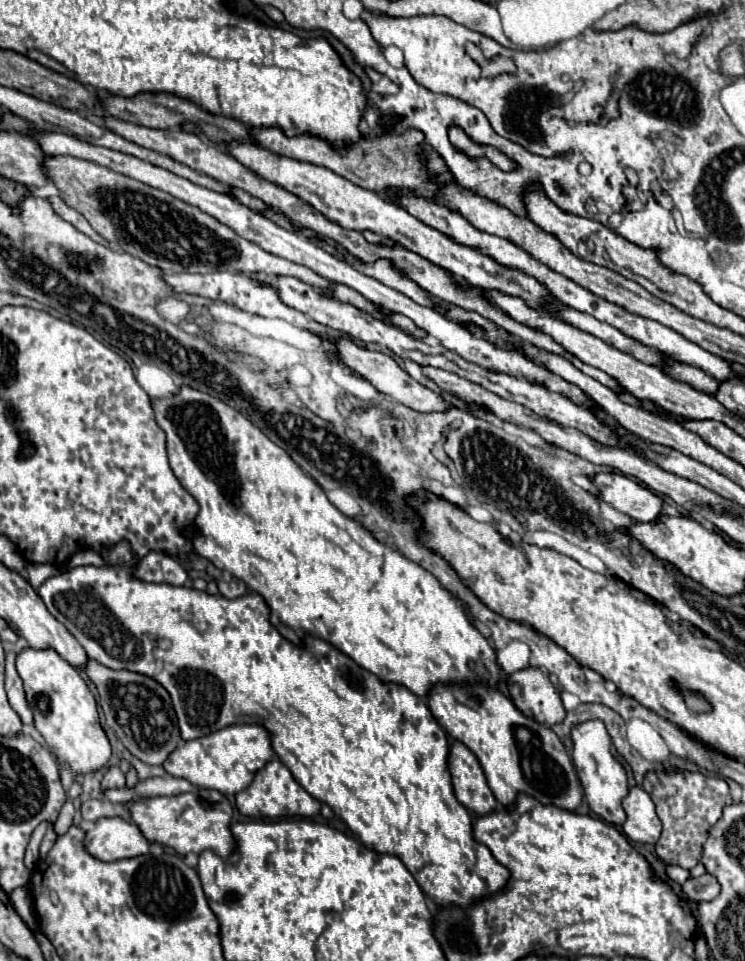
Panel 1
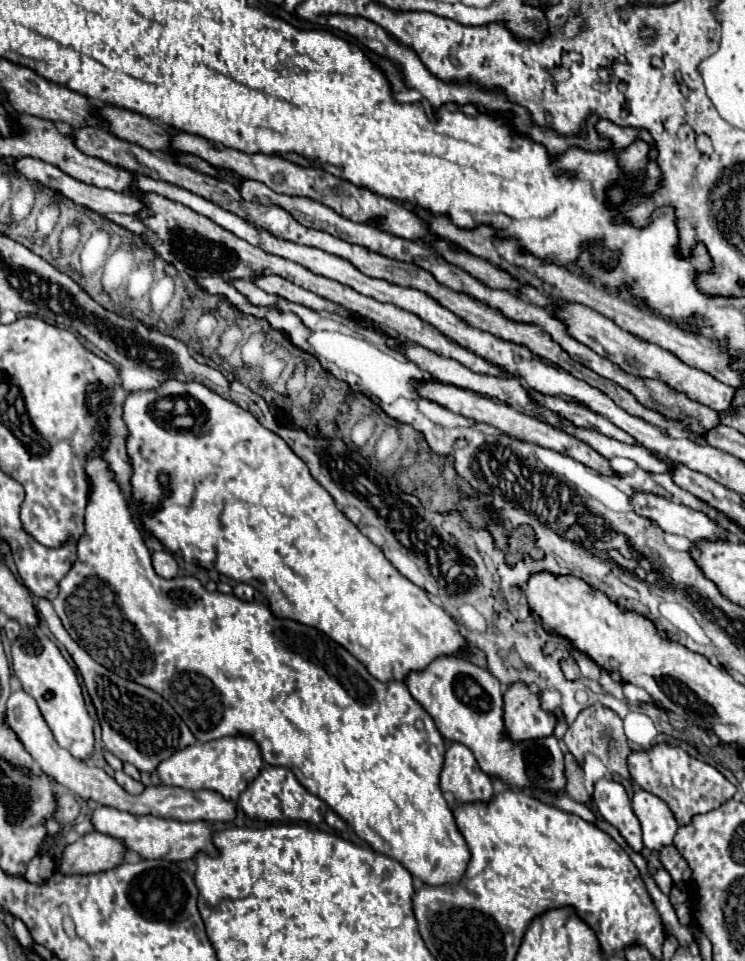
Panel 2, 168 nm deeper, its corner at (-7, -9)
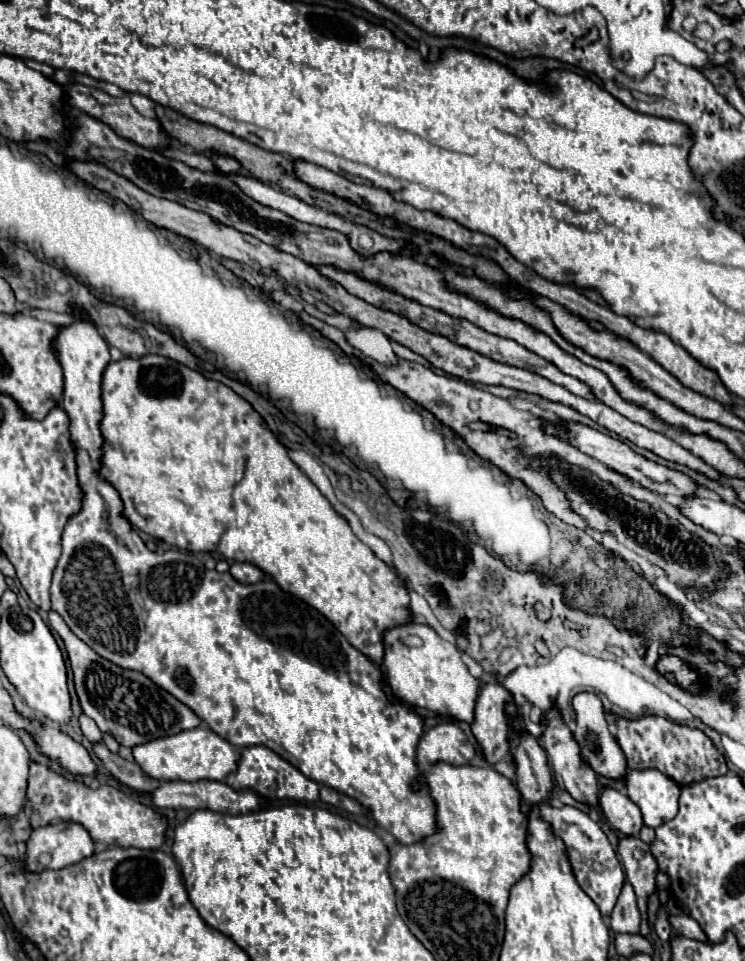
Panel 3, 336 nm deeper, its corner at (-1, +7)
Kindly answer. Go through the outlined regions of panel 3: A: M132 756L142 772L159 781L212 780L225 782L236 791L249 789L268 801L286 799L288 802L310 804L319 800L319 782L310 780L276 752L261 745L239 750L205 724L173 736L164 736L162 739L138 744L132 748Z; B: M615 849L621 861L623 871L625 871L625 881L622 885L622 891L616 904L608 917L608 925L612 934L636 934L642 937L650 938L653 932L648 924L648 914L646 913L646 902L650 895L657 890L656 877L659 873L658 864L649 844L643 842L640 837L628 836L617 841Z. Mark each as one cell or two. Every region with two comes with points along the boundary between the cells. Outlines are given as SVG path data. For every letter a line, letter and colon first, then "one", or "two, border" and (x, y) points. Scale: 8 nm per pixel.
A: two, border (240, 750), (237, 764), (234, 770), (225, 778), (225, 781)
B: two, border (625, 879), (629, 882), (635, 893), (640, 917), (639, 932)

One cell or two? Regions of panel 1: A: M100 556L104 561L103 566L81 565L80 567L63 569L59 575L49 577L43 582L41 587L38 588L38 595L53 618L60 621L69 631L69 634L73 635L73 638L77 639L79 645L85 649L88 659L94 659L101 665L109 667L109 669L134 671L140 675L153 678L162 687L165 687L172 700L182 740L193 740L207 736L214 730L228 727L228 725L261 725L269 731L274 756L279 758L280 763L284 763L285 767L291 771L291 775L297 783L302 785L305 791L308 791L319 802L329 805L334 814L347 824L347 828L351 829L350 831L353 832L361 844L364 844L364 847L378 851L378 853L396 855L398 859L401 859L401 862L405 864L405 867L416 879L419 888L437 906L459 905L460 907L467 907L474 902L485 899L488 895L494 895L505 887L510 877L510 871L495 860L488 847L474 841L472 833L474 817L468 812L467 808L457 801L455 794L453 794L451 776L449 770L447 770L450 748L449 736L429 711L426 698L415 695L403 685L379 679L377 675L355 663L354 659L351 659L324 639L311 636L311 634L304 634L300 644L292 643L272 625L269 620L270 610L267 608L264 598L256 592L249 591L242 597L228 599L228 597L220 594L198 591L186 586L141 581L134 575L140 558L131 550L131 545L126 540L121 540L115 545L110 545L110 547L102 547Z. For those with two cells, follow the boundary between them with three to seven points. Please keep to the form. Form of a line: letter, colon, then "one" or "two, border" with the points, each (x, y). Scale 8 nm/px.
A: one

